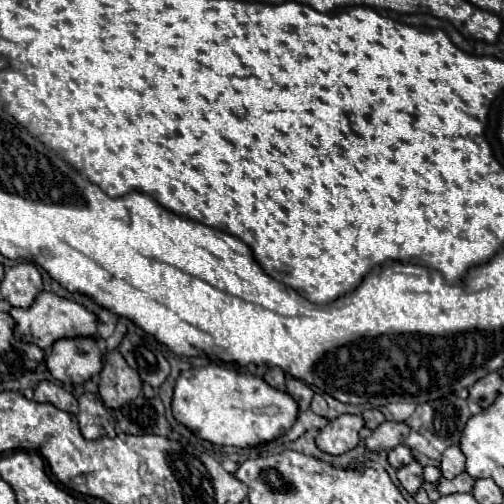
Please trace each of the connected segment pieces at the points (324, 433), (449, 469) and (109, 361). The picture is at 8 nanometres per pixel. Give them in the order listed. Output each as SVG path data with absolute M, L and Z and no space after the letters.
M342 414L342 416L330 420L328 426L318 432L316 444L322 452L334 454L334 456L344 454L358 446L358 442L360 442L358 432L362 430L362 426L364 426L362 416Z
M450 446L446 452L444 452L444 458L440 462L440 470L442 470L442 476L446 480L452 480L454 476L458 476L460 472L464 472L464 454L460 452L458 446Z
M118 350L106 352L100 372L100 396L108 408L120 408L142 392L142 380Z

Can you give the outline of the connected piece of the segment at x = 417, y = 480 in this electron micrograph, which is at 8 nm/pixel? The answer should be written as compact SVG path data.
M412 460L408 466L402 466L402 468L398 470L398 474L396 474L396 476L398 476L400 484L402 484L410 494L416 494L416 492L418 492L418 488L424 484L422 472L424 472L422 464L420 464L420 462L416 462L416 460Z

